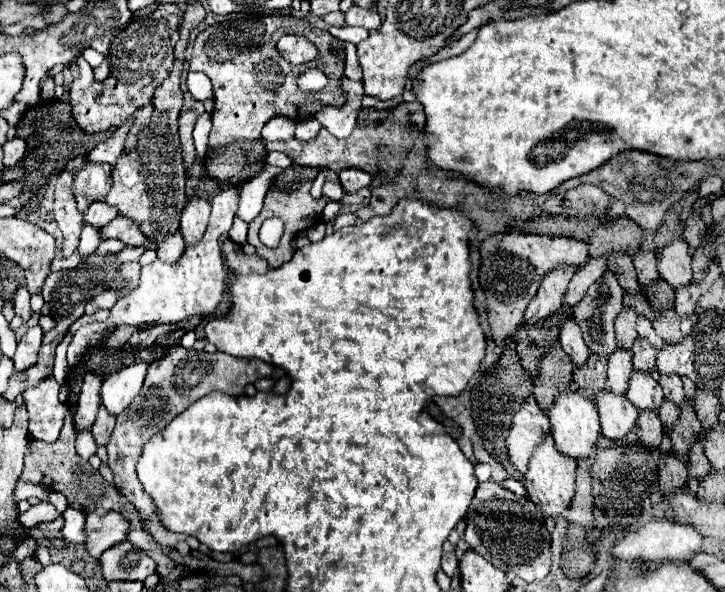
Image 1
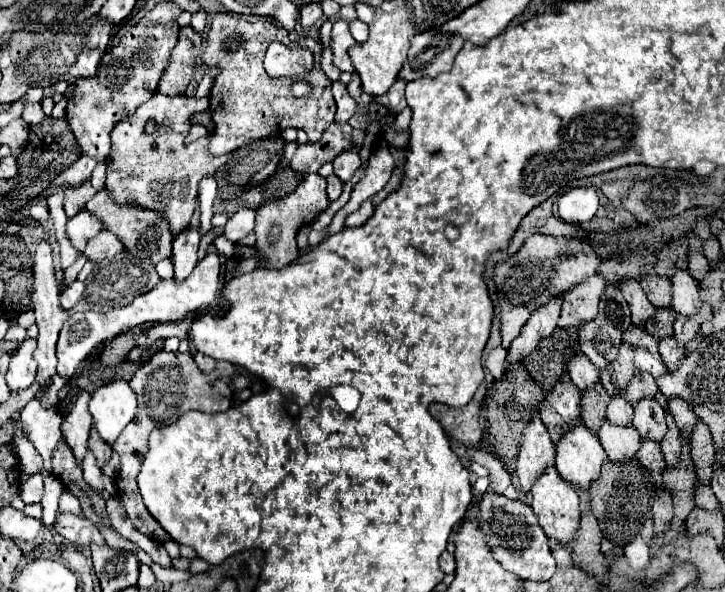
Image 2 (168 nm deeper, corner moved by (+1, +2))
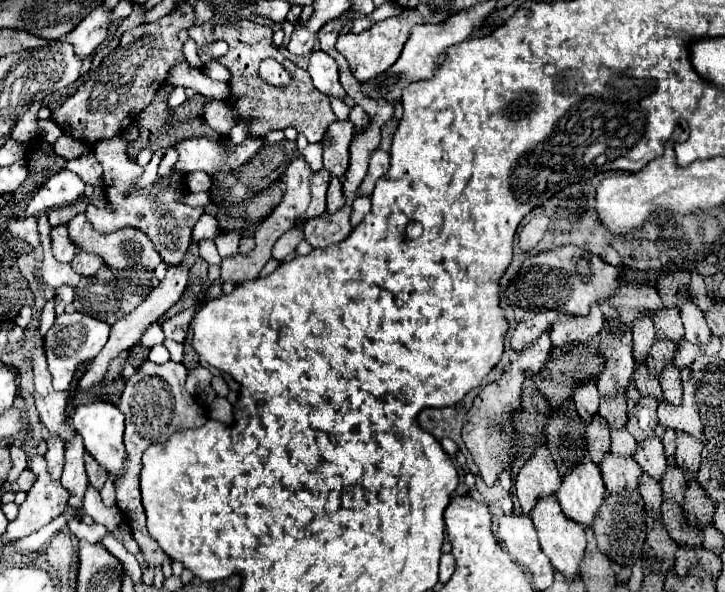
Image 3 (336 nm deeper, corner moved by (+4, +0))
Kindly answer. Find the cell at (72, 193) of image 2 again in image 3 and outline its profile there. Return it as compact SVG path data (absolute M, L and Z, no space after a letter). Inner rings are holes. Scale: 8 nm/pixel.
M70 204L66 208L56 208L56 210L50 210L48 212L48 222L50 226L60 226L60 224L68 224L72 216L76 216L80 212L78 204Z

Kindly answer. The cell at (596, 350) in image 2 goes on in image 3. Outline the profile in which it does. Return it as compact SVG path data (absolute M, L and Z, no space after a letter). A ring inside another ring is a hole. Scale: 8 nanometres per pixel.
M618 320L604 322L598 334L598 348L606 358L604 372L596 380L600 396L626 394L636 364L632 358L632 330L618 324Z

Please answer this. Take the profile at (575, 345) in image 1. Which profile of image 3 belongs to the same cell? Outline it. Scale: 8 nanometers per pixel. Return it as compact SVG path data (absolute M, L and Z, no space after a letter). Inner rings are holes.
M592 380L574 390L574 406L582 420L590 422L592 416L598 412L598 404L600 404L600 394Z

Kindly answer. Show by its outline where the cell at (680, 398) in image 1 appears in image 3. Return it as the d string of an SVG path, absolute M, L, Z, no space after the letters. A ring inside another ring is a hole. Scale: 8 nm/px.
M678 432L676 434L676 466L682 468L684 472L698 472L698 466L700 466L700 452L704 448L704 444L684 432Z

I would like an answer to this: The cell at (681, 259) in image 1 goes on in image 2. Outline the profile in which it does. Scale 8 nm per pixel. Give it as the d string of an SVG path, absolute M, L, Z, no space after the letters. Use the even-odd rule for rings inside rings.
M677 268L671 276L671 298L673 310L683 316L695 316L701 306L701 298L697 292L697 280L685 268Z

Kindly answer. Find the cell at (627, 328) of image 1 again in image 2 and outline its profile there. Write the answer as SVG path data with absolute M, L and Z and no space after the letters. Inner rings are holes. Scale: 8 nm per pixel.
M623 342L619 346L619 354L605 370L601 370L601 384L605 386L607 394L617 394L621 388L627 386L627 382L633 376L633 348L631 344Z

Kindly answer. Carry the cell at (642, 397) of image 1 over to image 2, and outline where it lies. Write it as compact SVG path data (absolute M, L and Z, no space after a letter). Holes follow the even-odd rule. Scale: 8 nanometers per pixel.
M653 396L641 398L641 400L635 404L633 426L639 430L641 436L647 436L647 438L651 438L651 440L661 442L661 438L665 436L665 430L667 430L663 406L661 406Z

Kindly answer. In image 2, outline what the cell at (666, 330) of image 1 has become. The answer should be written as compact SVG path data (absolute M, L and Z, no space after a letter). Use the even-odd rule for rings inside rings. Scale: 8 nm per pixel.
M665 336L659 340L659 354L663 356L667 370L675 370L679 360L687 354L687 350L683 346L677 346L677 340L673 336Z

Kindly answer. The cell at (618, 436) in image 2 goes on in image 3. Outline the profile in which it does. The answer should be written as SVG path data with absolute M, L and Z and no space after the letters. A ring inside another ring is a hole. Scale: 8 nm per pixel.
M612 452L606 454L606 458L600 466L600 472L602 472L602 480L604 480L608 494L616 494L620 490L634 492L638 488L640 476L642 476L642 470L638 468L636 460L632 460L632 458L626 460L626 458L614 456Z

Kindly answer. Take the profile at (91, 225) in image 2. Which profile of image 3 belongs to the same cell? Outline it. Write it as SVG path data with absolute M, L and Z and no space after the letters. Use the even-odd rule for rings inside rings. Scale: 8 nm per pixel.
M54 226L50 230L50 240L52 240L52 254L58 262L72 262L76 254L76 246L68 238L66 226Z

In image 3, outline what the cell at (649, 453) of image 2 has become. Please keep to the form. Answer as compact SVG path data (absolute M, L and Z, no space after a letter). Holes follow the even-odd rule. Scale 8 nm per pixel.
M642 476L640 478L640 496L644 502L644 508L650 514L656 514L660 518L660 506L662 506L662 490L660 490L660 482L652 480L650 476Z

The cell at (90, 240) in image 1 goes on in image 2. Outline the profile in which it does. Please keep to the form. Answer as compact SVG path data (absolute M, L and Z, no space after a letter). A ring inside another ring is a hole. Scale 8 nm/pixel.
M79 254L79 256L77 256L77 260L75 260L67 270L65 270L65 282L67 282L67 284L65 284L65 286L61 286L61 290L63 290L63 288L67 288L69 284L73 284L73 282L77 280L77 274L79 274L79 272L81 272L81 268L85 266L85 262L87 262L85 254Z

